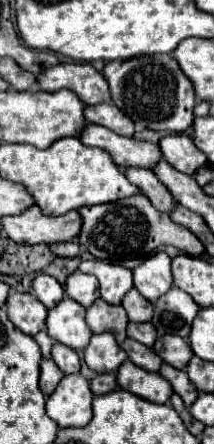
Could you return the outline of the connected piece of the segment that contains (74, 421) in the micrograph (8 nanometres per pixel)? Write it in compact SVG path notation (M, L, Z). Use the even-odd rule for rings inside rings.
M82 374L64 376L46 400L46 414L60 428L82 428L92 420L92 396L88 380Z

